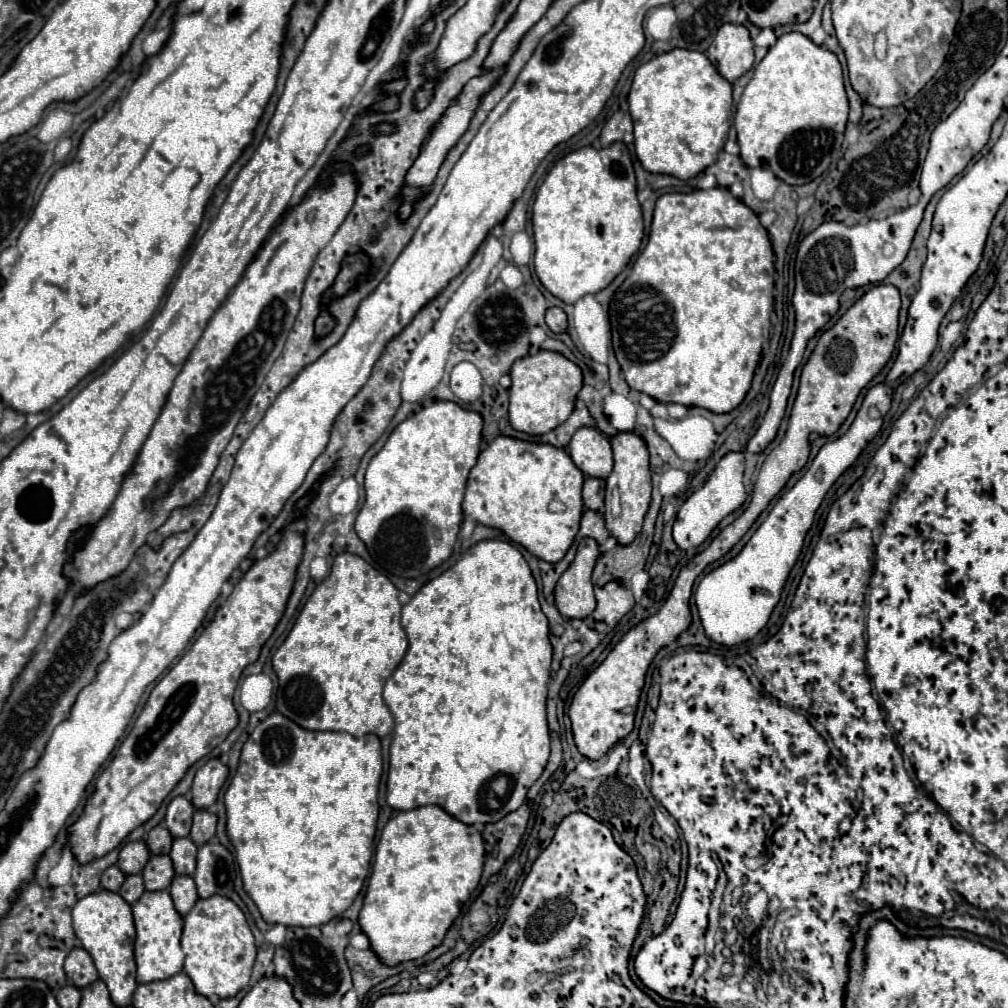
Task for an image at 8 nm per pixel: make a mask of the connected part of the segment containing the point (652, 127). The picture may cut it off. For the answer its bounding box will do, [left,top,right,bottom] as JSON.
[628,49,733,179]

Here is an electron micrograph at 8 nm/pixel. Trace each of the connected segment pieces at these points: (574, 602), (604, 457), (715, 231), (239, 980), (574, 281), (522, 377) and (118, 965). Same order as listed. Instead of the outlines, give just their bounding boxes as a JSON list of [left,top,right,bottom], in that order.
[[556,539,600,619],[568,427,612,479],[610,187,774,413],[182,895,256,997],[532,143,644,303],[510,351,582,435],[72,889,138,1007]]

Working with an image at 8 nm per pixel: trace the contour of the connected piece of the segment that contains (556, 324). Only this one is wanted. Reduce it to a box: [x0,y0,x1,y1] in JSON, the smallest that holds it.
[546,307,568,333]

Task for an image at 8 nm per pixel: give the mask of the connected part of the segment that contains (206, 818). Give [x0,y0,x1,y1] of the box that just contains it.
[190,809,218,847]

